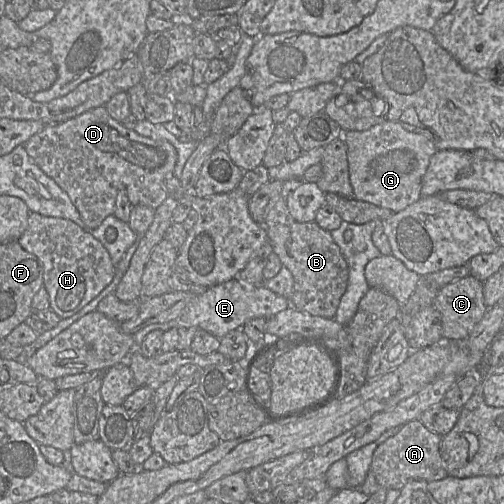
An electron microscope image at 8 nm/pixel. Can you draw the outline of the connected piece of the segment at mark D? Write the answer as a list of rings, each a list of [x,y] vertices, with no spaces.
[[[104,106],[86,111],[59,124],[46,125],[46,127],[42,131],[33,135],[23,145],[32,161],[68,194],[72,203],[80,213],[82,220],[90,229],[95,229],[99,227],[106,217],[114,214],[117,193],[118,190],[123,187],[125,187],[129,201],[133,206],[145,205],[156,210],[168,196],[164,181],[166,177],[169,177],[173,174],[178,157],[176,148],[170,142],[166,140],[154,140],[148,137],[144,137],[136,133],[133,129],[125,128],[122,123],[116,121],[109,115]]]

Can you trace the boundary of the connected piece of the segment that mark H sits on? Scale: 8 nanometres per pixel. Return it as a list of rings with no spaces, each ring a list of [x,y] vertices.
[[[30,211],[27,228],[17,241],[42,262],[43,286],[49,294],[50,309],[62,319],[78,313],[111,283],[115,275],[107,249],[71,220]]]

